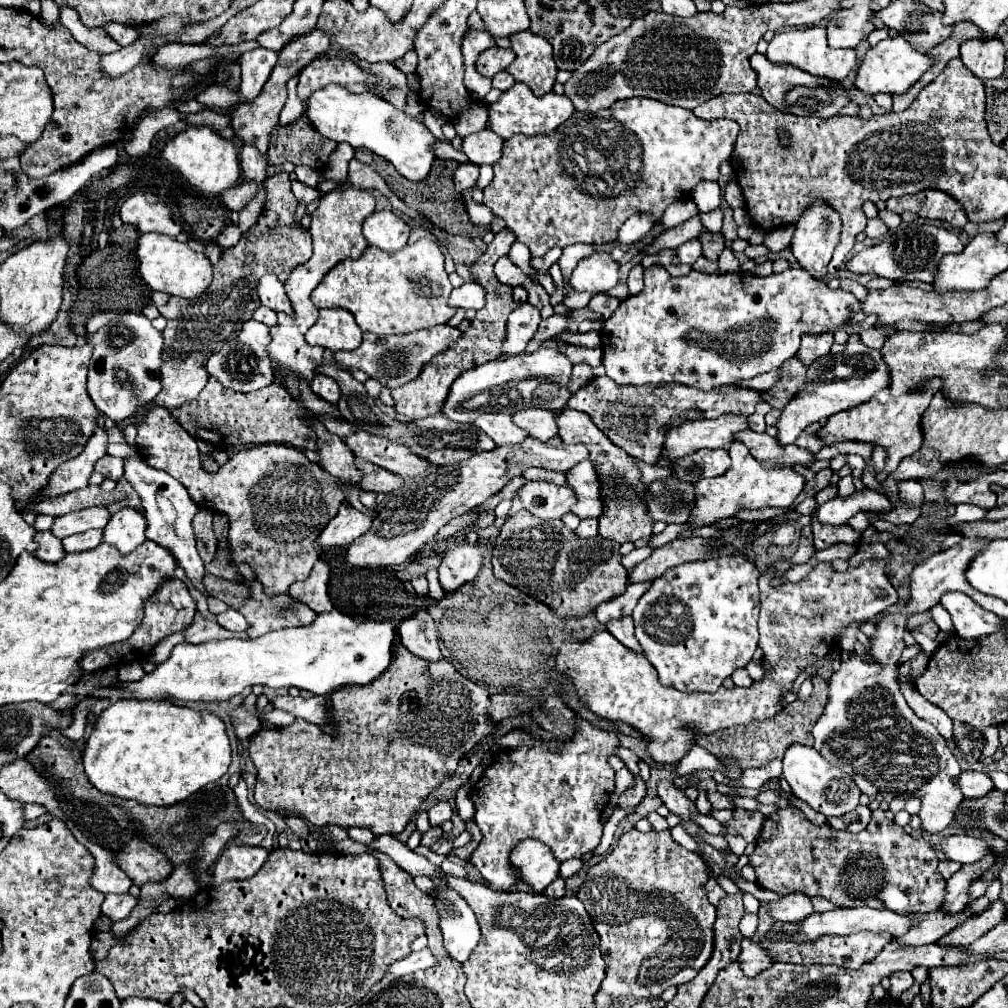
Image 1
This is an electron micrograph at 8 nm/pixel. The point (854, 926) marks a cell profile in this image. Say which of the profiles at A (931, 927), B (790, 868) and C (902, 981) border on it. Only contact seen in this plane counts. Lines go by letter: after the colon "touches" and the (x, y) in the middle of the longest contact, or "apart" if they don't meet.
A: touches (908, 930)
B: touches (876, 908)
C: apart

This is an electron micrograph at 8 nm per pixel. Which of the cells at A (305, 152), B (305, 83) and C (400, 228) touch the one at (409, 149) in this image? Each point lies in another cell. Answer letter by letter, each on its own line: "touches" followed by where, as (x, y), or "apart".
A: touches (319, 132)
B: touches (337, 84)
C: apart

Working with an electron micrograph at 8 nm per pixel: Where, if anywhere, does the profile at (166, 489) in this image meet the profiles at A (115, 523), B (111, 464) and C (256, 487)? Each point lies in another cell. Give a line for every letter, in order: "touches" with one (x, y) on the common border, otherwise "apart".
A: touches (146, 525)
B: touches (123, 468)
C: touches (171, 476)

